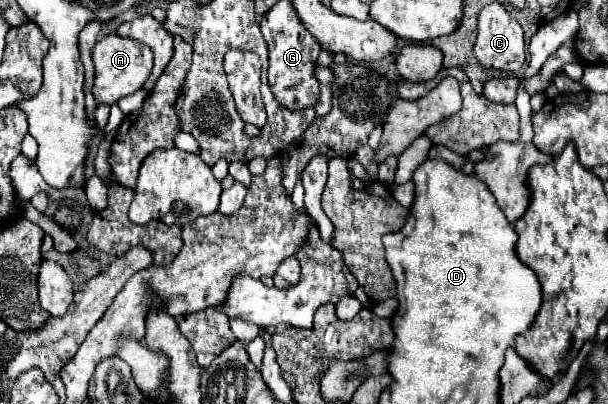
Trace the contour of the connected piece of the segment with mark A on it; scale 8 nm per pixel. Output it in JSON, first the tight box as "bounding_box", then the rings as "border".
{"bounding_box":[93,33,153,105],"border":[[[111,33],[105,35],[101,41],[97,41],[93,49],[93,63],[95,63],[93,95],[97,103],[115,105],[121,97],[127,97],[145,85],[153,69],[153,51],[141,41]]]}

